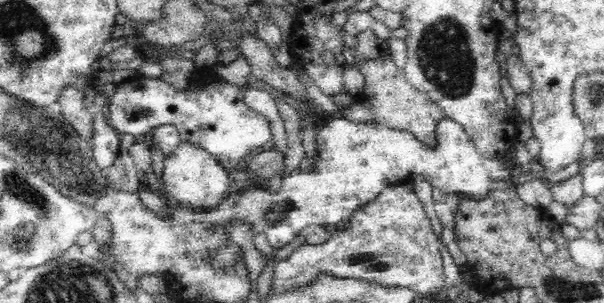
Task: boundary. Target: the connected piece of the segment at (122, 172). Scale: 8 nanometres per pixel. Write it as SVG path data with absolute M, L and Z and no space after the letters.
M126 149L120 150L118 158L105 171L110 186L116 191L136 193L144 187L143 177Z

